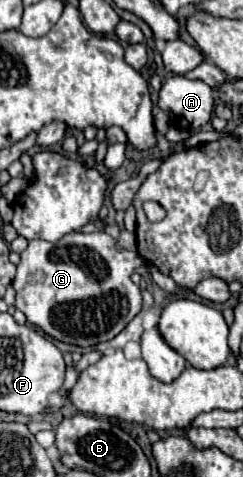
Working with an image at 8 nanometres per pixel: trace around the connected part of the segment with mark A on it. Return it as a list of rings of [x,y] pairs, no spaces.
[[[173,75],[163,83],[157,105],[169,115],[171,127],[197,131],[209,123],[215,97],[205,81],[191,81],[183,75]]]

